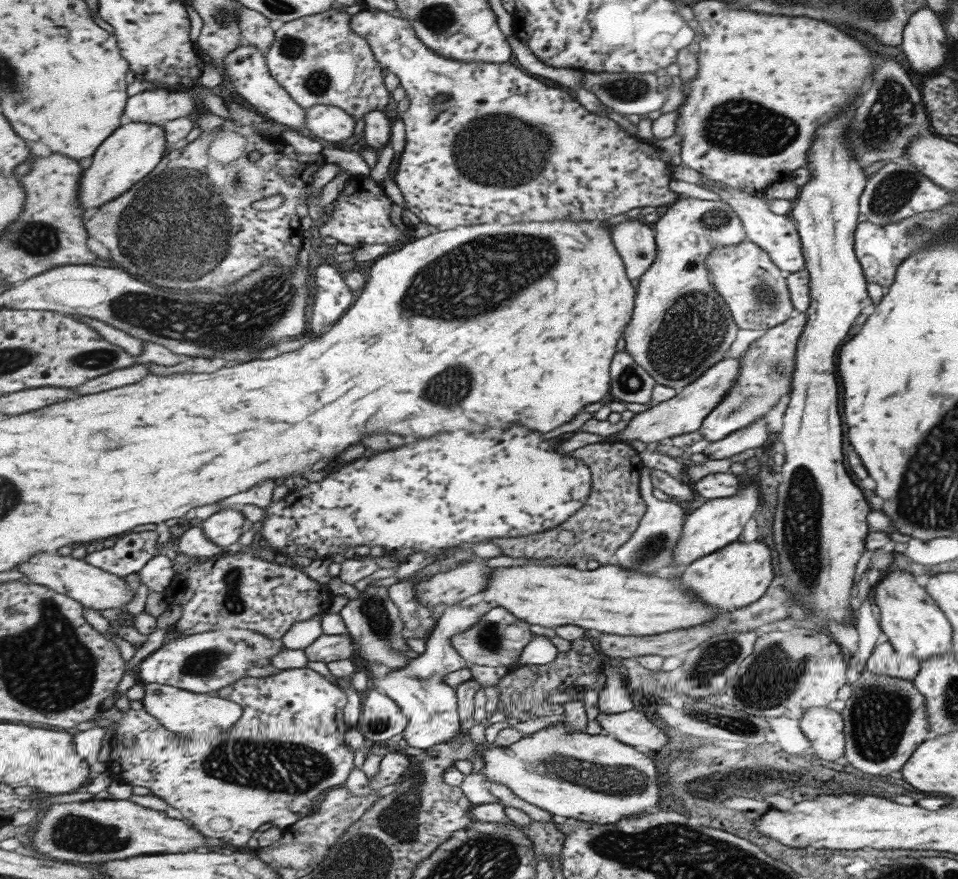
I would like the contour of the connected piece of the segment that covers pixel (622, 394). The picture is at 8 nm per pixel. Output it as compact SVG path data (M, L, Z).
M624 348L613 359L613 396L619 401L647 404L652 402L653 389L658 383Z

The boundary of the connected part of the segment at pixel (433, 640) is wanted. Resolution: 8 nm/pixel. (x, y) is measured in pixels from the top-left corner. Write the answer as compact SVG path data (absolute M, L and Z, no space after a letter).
M459 603L444 608L443 616L428 640L427 650L409 661L407 667L375 678L374 686L377 689L384 689L384 692L397 702L401 710L408 716L408 727L403 732L408 746L427 750L437 747L439 744L451 742L460 734L462 724L459 699L456 688L449 685L445 677L456 670L469 666L465 657L461 656L461 653L457 652L452 645L452 638L479 623L483 616L485 614L474 612L471 607L463 607Z

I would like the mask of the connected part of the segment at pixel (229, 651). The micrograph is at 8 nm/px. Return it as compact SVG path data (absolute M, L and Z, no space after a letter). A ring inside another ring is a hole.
M244 628L219 629L171 640L139 663L143 684L165 684L189 692L213 693L245 677L258 660L270 660L284 648L283 639L272 639Z

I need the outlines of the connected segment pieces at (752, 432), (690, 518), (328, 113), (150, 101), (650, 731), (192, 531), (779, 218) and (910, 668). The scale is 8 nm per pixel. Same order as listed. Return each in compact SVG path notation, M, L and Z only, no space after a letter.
M757 419L751 426L733 431L723 440L712 442L703 450L703 454L707 455L708 459L721 460L721 458L730 457L739 452L750 452L753 448L761 446L767 436L771 435L767 431L765 419Z
M753 482L739 488L739 492L737 494L735 492L733 496L713 498L697 503L686 517L683 535L679 539L679 545L675 547L673 567L682 570L700 558L726 548L729 542L733 542L741 534L745 522L757 510L757 504L759 504L759 496L757 496L757 488L753 486Z
M320 104L306 109L308 115L308 133L314 138L324 139L329 142L343 142L355 134L361 133L361 123L355 122L352 113L338 106Z
M152 89L129 97L123 124L130 121L164 124L176 118L193 116L197 112L196 97L186 90Z
M633 709L621 713L601 713L596 717L603 732L625 744L659 750L667 744L667 734L657 728L643 712Z
M197 524L187 529L179 538L176 554L185 554L189 558L201 559L201 562L205 562L206 558L215 556L224 550L223 546L217 546L215 542L209 541L209 538L205 536L203 525Z
M707 178L704 186L707 186L707 189L713 191L713 193L717 193L722 201L732 207L733 212L736 213L743 224L747 239L752 241L753 244L760 245L771 257L773 264L776 264L777 268L780 268L784 274L794 273L804 268L800 238L798 237L794 222L789 218L788 214L774 214L769 211L769 207L763 202L760 195L755 197L749 196L745 192L729 188L721 181Z
M881 639L871 651L865 671L877 676L895 677L912 681L917 675L919 660L913 655L900 655L893 650L889 641Z

